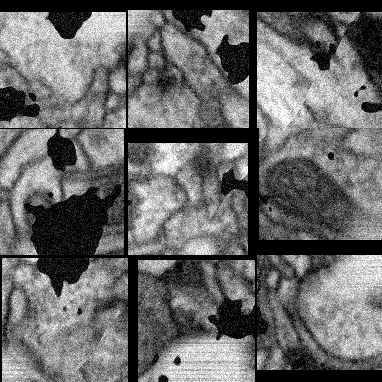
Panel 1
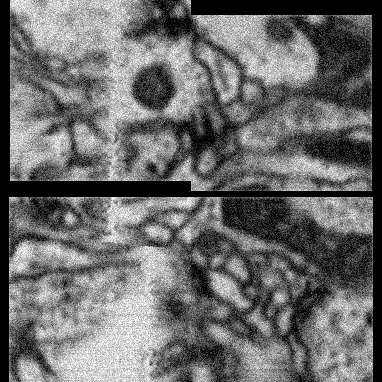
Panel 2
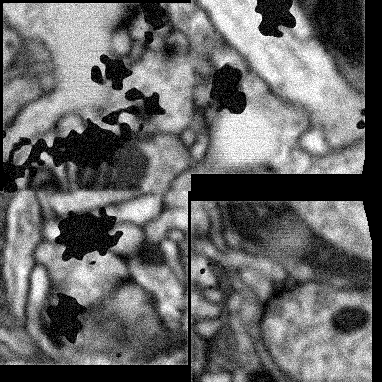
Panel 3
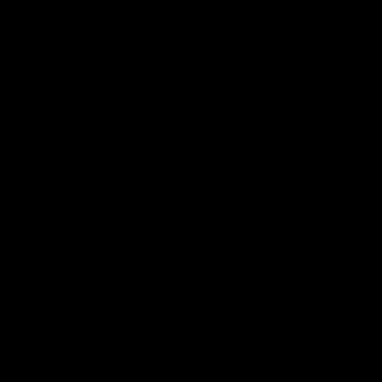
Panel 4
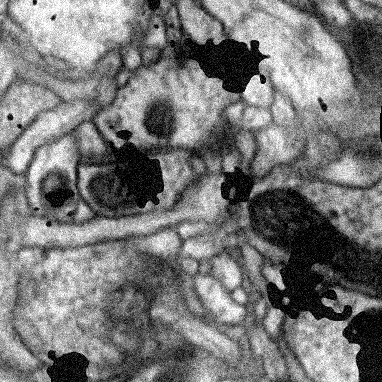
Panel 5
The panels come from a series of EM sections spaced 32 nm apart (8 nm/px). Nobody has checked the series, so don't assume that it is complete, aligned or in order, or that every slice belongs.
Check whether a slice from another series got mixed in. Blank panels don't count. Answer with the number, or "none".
none

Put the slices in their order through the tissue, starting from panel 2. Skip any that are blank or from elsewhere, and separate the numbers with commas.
2, 5, 1, 3

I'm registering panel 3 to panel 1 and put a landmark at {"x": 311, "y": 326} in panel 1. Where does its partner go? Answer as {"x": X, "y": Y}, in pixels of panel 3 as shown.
{"x": 273, "y": 351}

